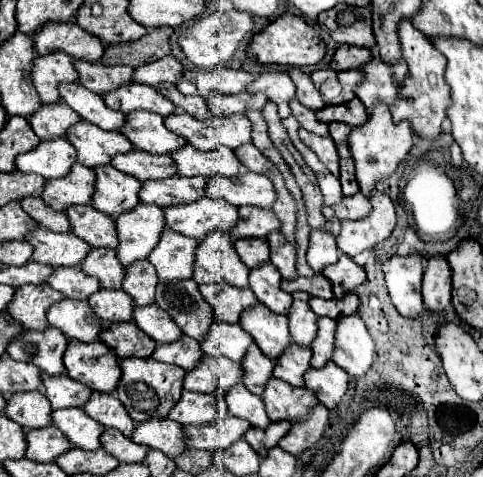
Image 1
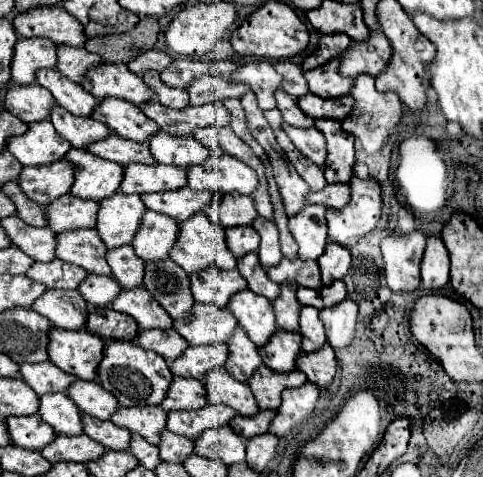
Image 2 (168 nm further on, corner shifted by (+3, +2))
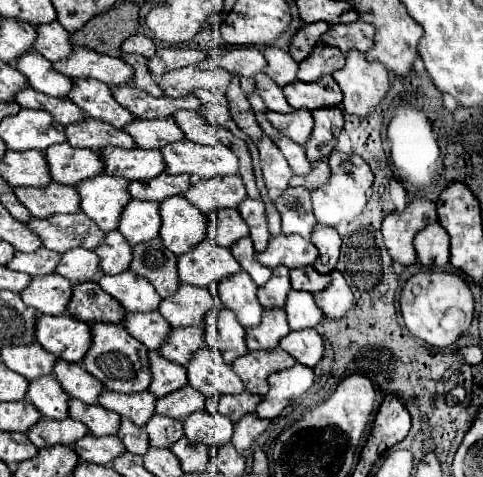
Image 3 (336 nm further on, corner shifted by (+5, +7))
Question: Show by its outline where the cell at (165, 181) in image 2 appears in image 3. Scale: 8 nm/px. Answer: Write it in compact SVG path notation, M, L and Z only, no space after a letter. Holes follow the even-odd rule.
M103 148L101 152L107 174L111 176L123 176L127 180L151 180L157 174L165 172L165 162L159 150L125 150L125 148Z

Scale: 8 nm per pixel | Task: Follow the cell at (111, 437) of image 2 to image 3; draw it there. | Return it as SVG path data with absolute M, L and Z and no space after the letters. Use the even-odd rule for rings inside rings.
M69 400L69 416L83 422L93 436L115 436L121 426L121 416L101 406L89 406L81 400Z

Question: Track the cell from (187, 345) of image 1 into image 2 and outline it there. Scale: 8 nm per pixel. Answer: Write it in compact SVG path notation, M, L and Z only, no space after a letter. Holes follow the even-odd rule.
M141 329L135 339L143 349L151 349L167 361L177 359L189 347L189 343L183 341L183 337L179 337L173 329Z

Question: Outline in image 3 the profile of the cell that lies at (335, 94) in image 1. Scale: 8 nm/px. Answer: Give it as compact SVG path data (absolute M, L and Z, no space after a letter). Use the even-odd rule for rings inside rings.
M317 44L313 54L299 64L299 74L297 78L301 82L313 82L319 80L321 76L333 74L337 68L345 66L345 56L337 48L329 48L325 44Z

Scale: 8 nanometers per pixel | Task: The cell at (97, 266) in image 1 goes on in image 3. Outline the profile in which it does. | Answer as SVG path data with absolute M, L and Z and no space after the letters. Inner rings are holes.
M83 212L77 214L55 214L47 220L33 218L27 226L39 234L43 246L55 250L59 254L69 252L73 248L95 250L97 244L105 238L105 234L89 220Z

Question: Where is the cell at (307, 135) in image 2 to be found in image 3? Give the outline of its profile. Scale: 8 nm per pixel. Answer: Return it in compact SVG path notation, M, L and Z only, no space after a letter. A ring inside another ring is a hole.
M293 110L289 114L279 114L279 112L267 112L269 122L283 132L285 136L289 136L293 142L297 144L305 144L305 140L309 140L311 132L313 132L313 118L309 112L301 112L301 110Z

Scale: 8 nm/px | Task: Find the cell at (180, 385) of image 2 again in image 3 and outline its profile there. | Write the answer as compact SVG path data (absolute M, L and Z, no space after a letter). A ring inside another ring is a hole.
M149 352L149 360L151 360L151 372L153 372L149 392L153 392L157 398L177 392L189 384L183 366L161 358L159 352Z

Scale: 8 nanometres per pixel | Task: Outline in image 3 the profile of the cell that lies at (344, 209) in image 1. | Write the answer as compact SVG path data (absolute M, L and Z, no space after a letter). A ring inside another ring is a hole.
M321 160L313 164L313 170L309 176L293 176L289 180L289 186L303 186L307 190L315 190L315 188L325 186L327 182L329 182L329 164Z

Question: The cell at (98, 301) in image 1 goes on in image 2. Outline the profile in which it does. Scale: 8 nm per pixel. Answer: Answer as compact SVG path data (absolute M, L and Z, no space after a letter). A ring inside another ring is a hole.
M87 273L85 281L79 285L79 293L89 305L95 307L107 307L115 299L115 293L119 293L119 283L113 277L107 275L97 275L97 273Z

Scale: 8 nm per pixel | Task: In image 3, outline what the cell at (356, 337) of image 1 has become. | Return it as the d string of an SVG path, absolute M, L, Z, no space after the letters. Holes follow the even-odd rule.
M333 270L331 278L333 278L333 282L329 284L329 288L315 294L315 304L323 310L323 314L327 318L339 320L351 310L355 298L353 298L353 292L347 286L345 278L341 276L341 272Z

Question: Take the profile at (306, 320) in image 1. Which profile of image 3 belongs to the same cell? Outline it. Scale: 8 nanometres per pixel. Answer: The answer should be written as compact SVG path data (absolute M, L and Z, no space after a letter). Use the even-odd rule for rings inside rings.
M279 266L277 270L273 270L271 280L259 288L257 298L261 302L261 306L265 310L273 310L273 308L285 308L285 300L287 294L291 290L291 282L289 282L289 270L285 266Z

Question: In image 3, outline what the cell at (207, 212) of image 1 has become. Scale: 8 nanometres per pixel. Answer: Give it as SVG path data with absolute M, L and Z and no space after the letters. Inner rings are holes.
M161 174L149 182L129 182L129 194L137 200L163 202L169 196L183 196L191 188L187 174Z

